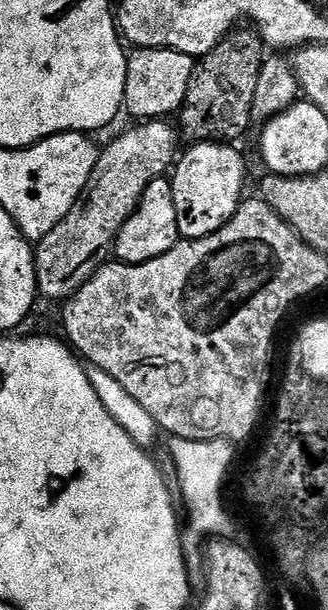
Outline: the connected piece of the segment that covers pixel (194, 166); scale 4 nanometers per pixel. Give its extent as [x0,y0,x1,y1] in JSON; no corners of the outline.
[170,142,247,240]

